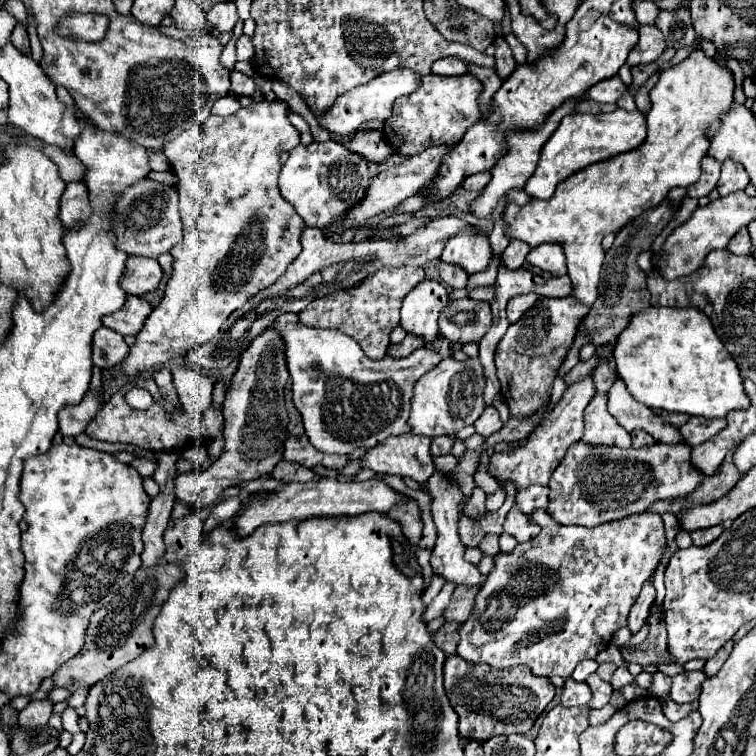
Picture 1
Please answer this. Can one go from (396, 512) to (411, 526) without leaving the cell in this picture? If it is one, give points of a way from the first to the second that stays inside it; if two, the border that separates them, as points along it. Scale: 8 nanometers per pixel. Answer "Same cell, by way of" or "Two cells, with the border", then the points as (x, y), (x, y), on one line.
Same cell, by way of (404, 520)

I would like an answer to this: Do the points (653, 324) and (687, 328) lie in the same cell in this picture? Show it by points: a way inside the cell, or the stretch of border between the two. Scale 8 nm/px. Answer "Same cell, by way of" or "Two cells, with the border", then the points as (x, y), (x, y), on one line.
Same cell, by way of (669, 334)

